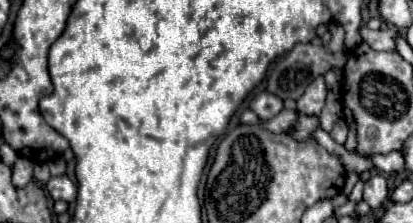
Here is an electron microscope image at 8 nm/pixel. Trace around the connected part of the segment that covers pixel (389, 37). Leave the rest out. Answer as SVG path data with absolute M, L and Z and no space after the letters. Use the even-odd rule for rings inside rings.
M367 26L361 28L361 38L375 50L395 50L395 32L393 30L371 30Z

